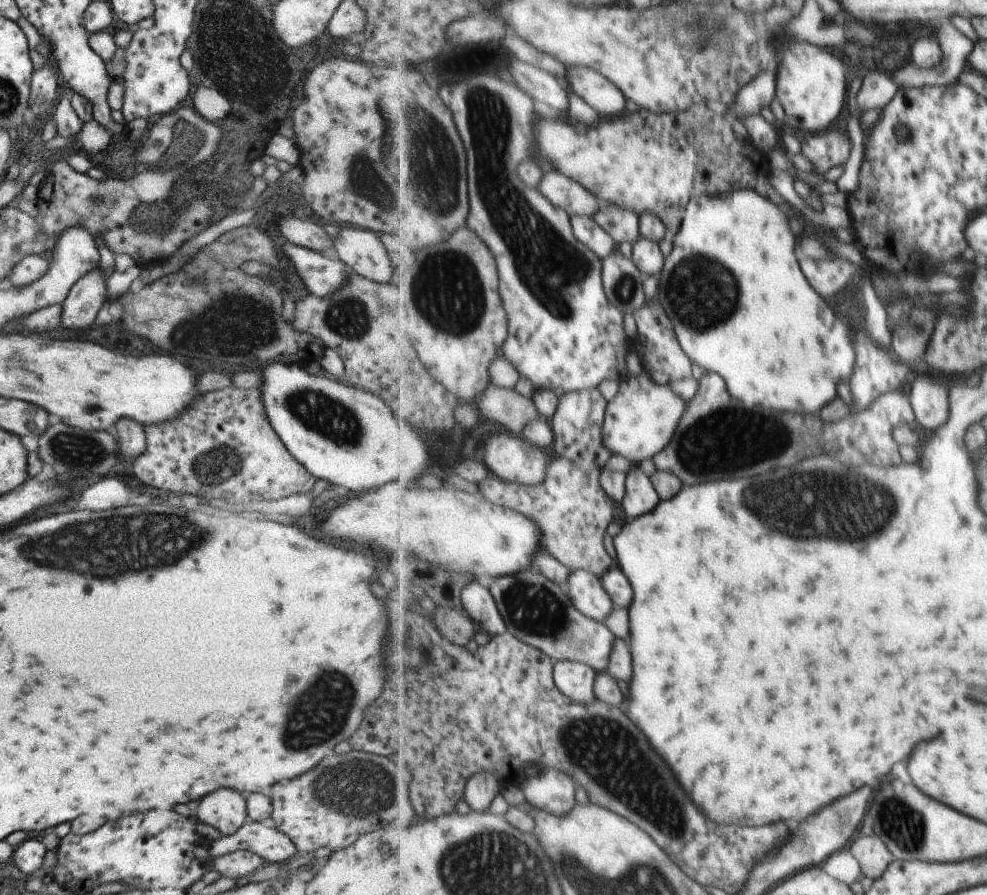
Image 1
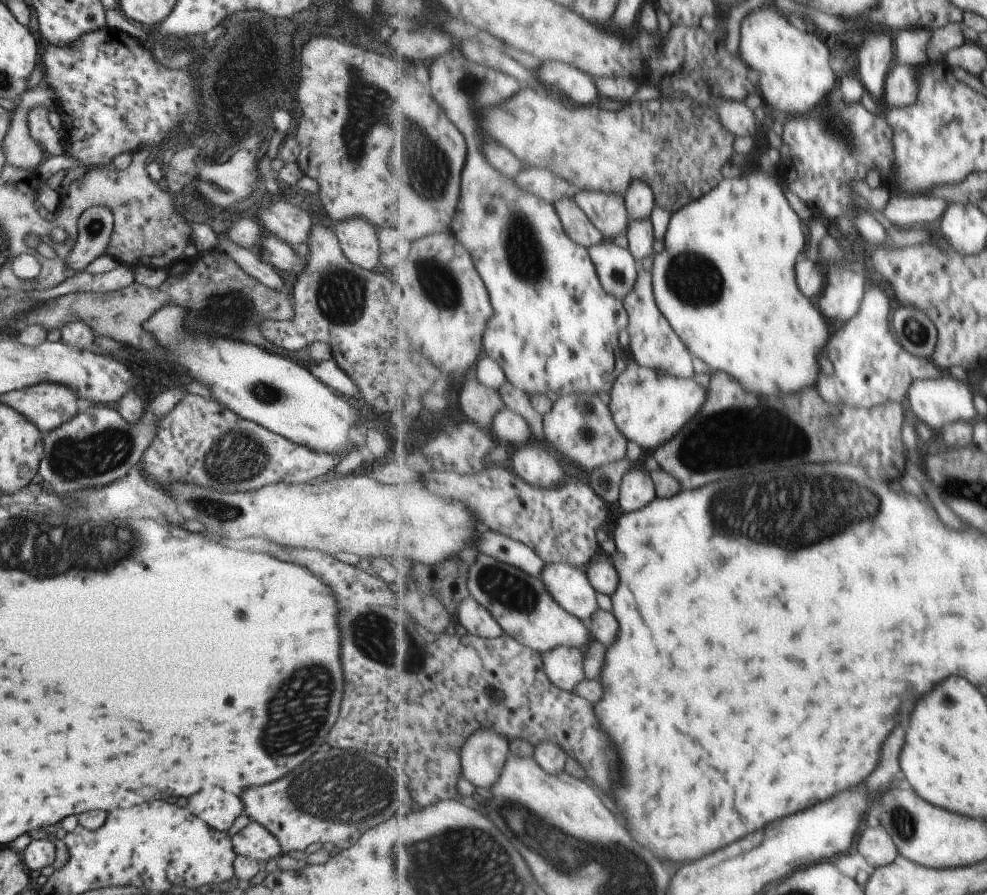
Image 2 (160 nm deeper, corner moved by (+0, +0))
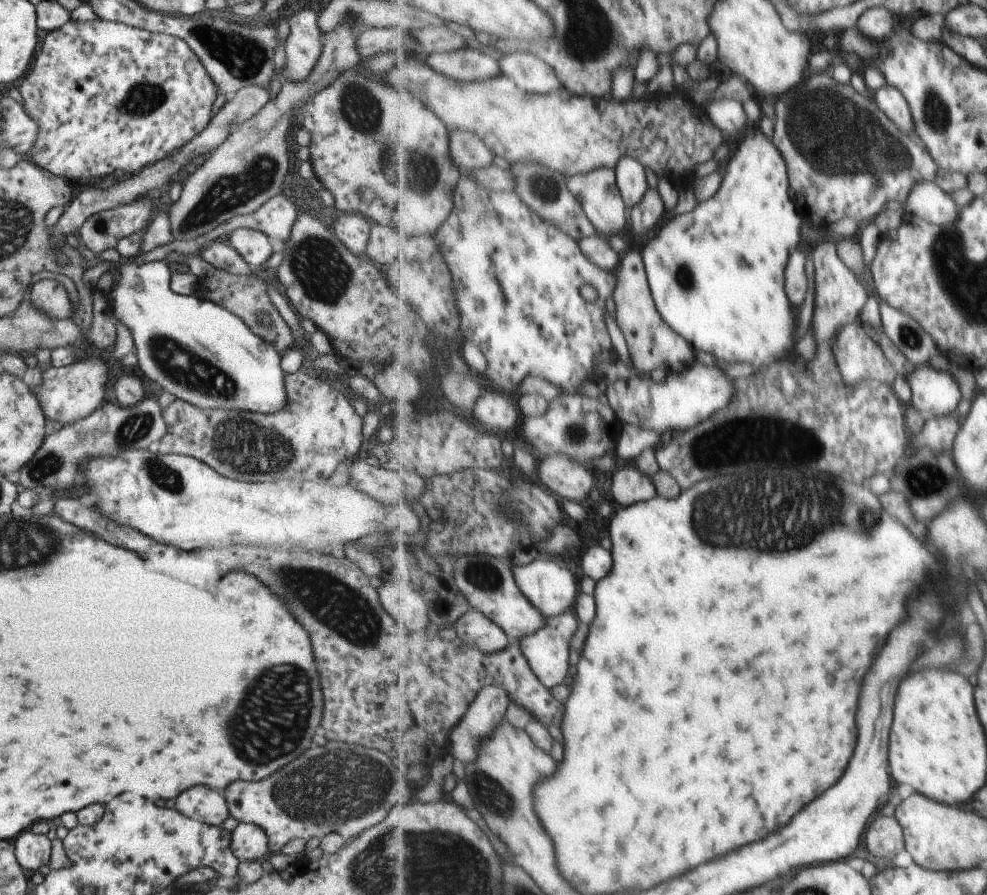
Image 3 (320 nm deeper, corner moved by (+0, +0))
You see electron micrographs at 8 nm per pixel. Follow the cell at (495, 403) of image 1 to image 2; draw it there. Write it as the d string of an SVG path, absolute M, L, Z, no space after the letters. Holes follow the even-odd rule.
M474 372L465 376L463 386L459 393L461 410L471 418L479 427L493 432L495 428L495 416L507 408L498 390L484 386L479 382Z

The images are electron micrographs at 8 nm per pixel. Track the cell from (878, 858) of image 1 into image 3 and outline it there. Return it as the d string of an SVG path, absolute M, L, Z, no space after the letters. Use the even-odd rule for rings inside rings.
M894 815L875 816L866 833L867 846L871 855L889 861L899 852L906 850L906 841L901 824Z

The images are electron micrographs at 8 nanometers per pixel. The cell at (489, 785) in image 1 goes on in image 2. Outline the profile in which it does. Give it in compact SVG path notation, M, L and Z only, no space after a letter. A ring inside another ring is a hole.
M481 728L463 746L464 778L474 787L493 788L510 756L507 738L493 728Z

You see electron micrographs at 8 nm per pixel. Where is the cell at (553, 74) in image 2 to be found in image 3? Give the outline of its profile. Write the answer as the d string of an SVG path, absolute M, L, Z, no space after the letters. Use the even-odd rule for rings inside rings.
M520 49L512 54L505 54L501 60L498 60L498 62L501 64L503 75L511 78L515 84L526 92L535 94L551 94L555 93L555 90L566 88L565 84L561 84L563 80L555 74L553 66L550 66L538 56L527 53L524 49Z

